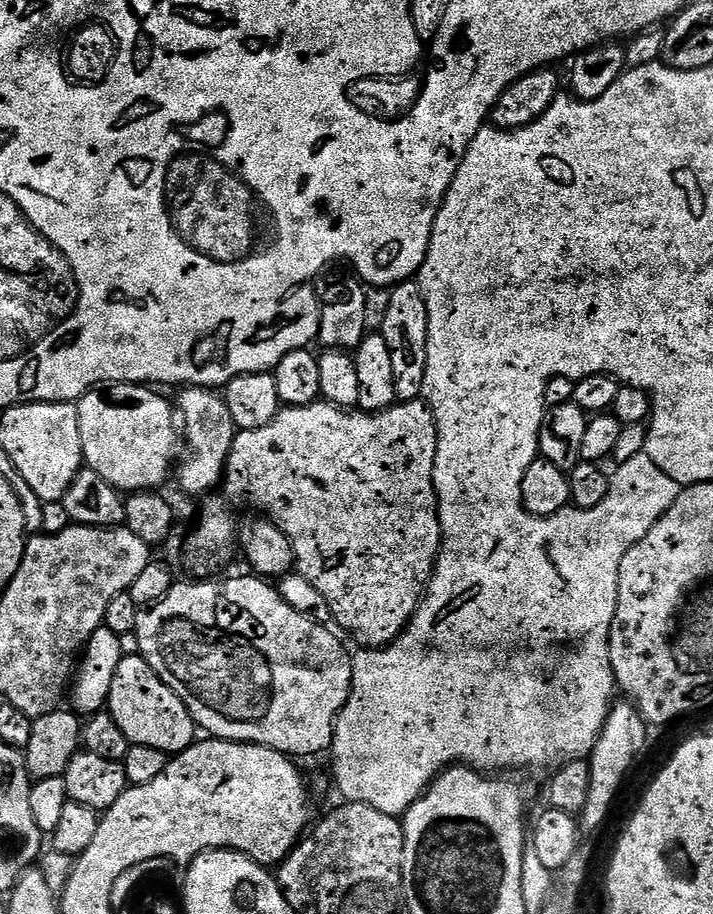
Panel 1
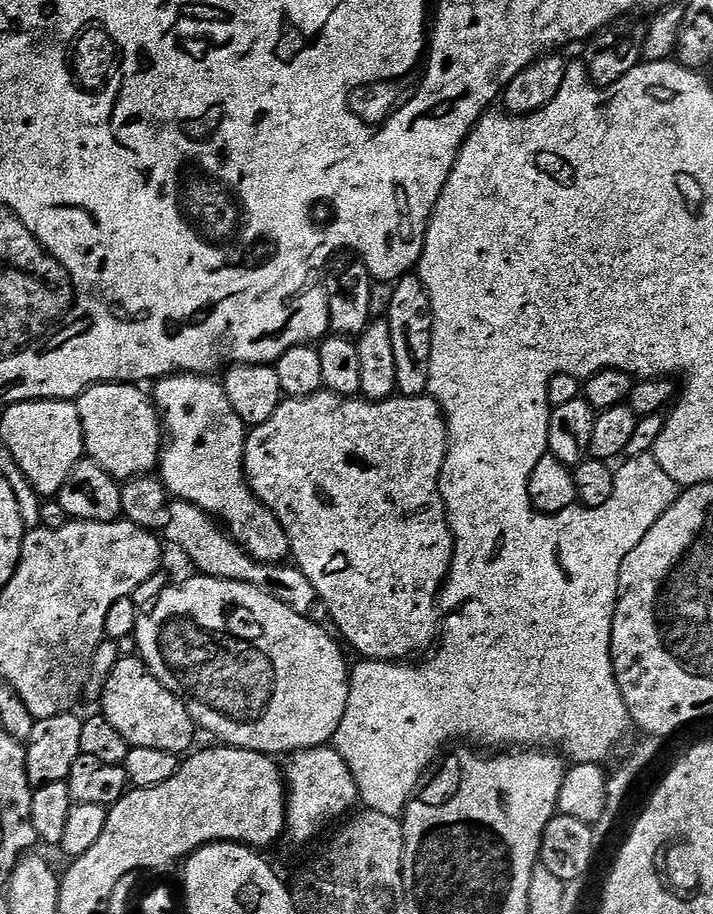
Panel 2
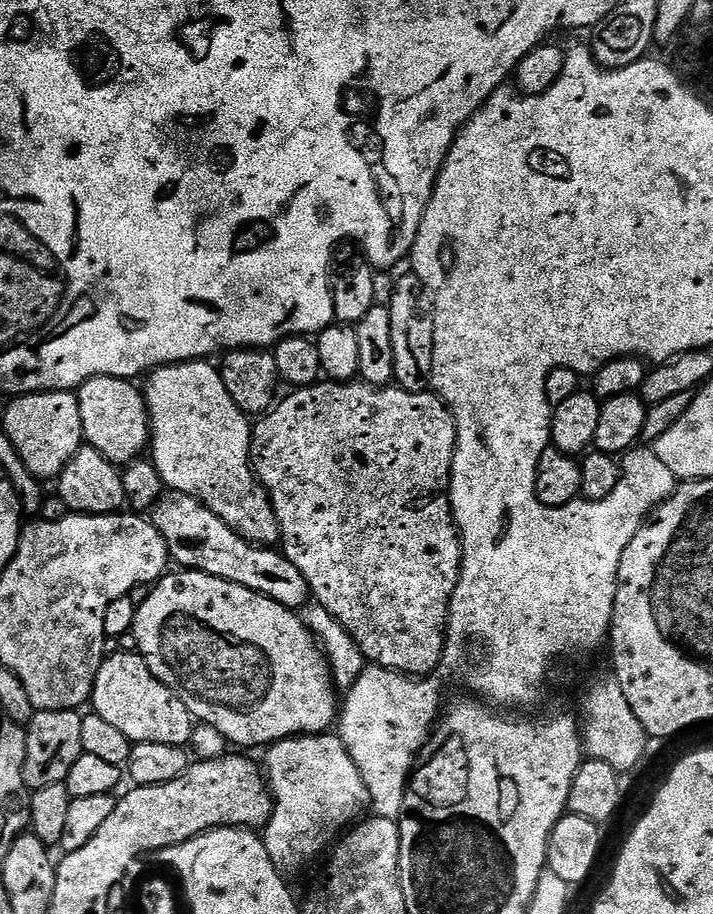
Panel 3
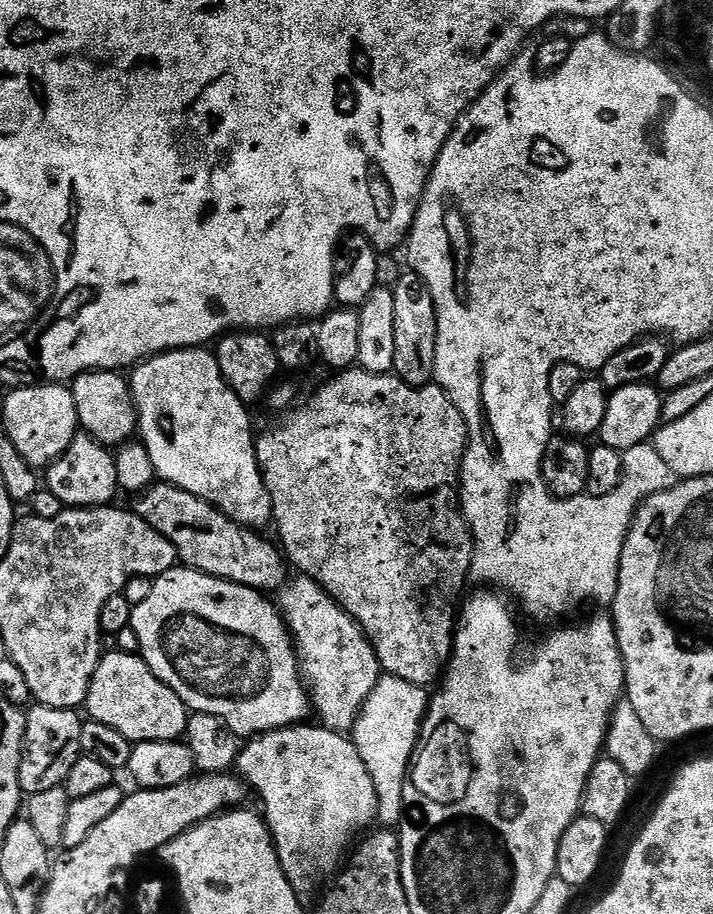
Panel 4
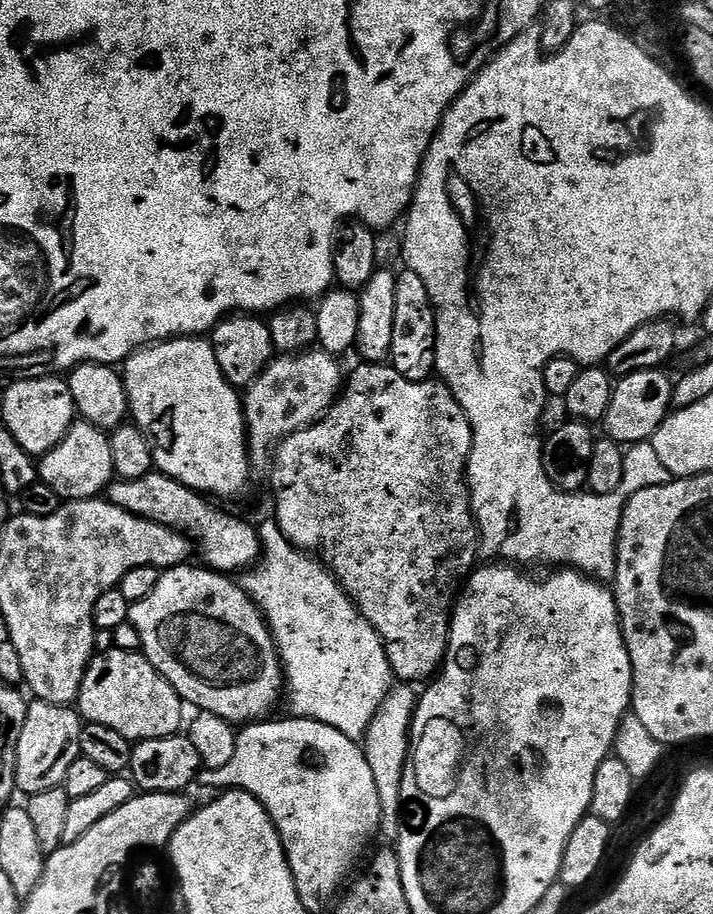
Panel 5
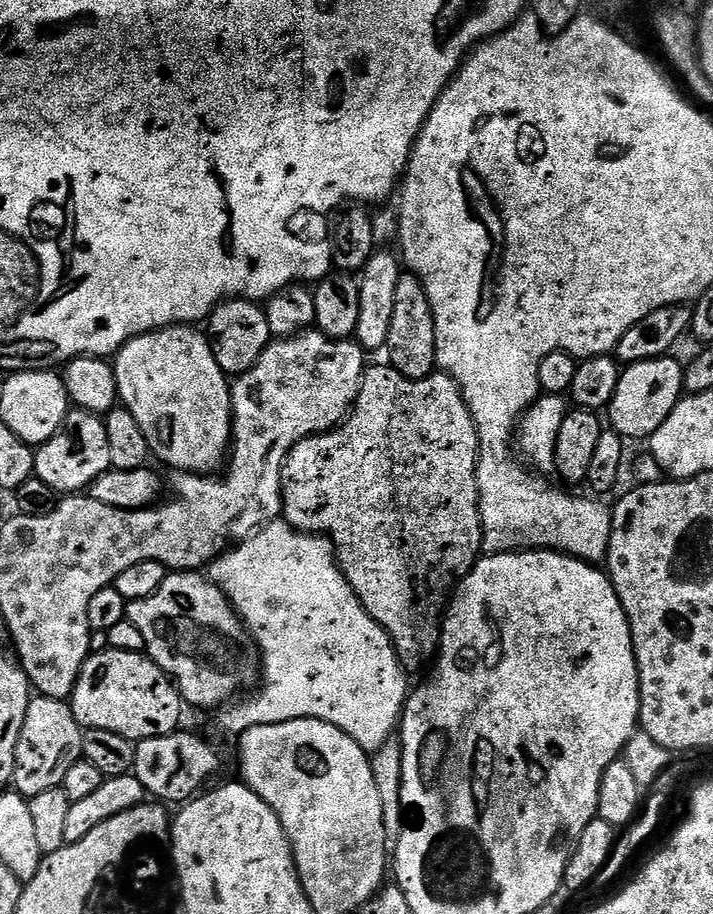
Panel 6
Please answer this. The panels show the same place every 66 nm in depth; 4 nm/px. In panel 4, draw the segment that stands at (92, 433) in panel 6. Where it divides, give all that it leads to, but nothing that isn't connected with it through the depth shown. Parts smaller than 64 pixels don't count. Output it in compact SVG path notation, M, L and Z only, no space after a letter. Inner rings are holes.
M78 434L66 450L46 469L46 488L55 494L65 509L70 508L107 508L121 491L118 486L118 466L113 449L100 444L92 436Z

